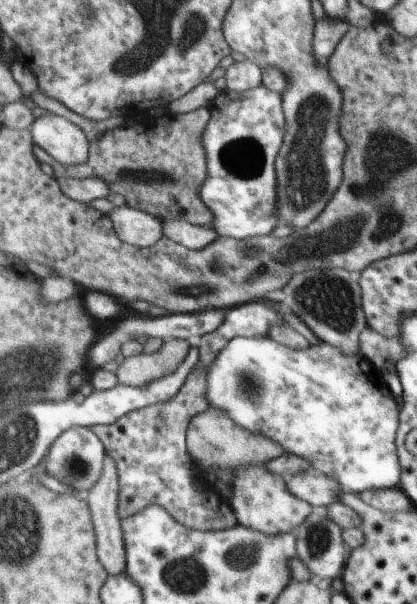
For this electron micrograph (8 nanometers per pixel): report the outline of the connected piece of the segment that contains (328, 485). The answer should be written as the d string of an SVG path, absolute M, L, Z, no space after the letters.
M315 470L301 472L287 480L292 494L307 500L314 510L323 510L330 505L341 503L344 490L334 478Z

